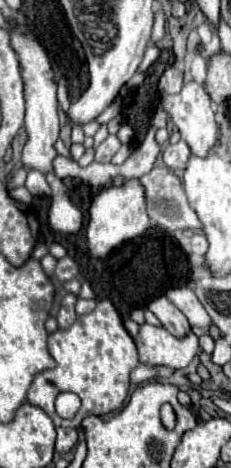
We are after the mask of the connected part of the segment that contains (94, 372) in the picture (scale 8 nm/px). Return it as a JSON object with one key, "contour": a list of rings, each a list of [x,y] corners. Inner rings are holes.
{"contour":[[[101,299],[91,313],[77,317],[77,321],[71,327],[57,329],[55,333],[51,333],[49,353],[57,361],[57,367],[39,373],[39,377],[33,379],[27,401],[43,409],[57,427],[79,429],[81,421],[89,415],[101,417],[117,411],[127,399],[131,389],[129,373],[139,365],[133,337],[123,327],[123,319],[109,299]],[[61,391],[77,393],[83,401],[79,413],[73,419],[61,419],[53,411],[55,397]]]}

